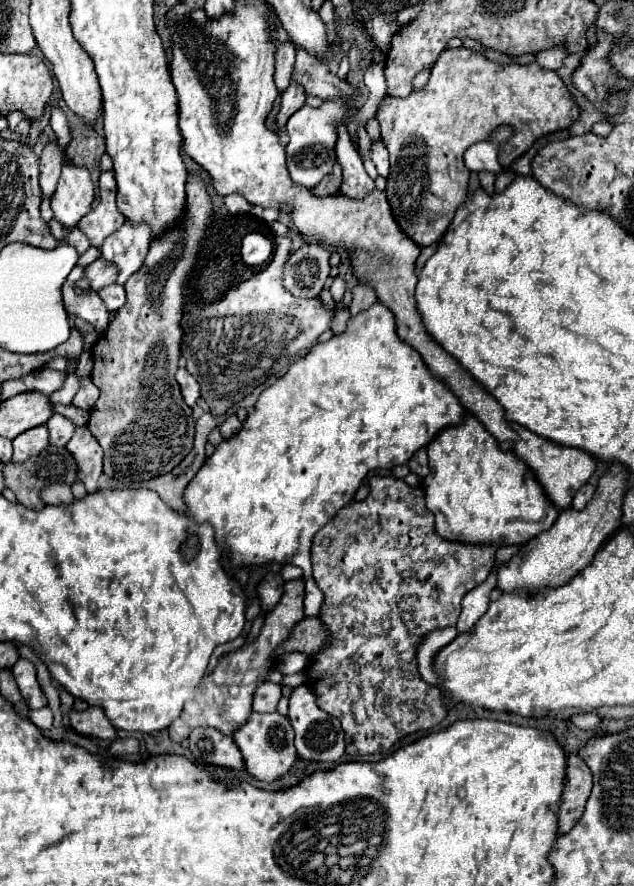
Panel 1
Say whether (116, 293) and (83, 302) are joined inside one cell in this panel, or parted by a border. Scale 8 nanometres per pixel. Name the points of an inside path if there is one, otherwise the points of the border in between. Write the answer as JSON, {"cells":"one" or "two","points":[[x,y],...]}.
{"cells":"two","points":[[99,291],[100,297],[102,298],[102,301],[105,302],[105,306],[107,307],[107,310],[109,310],[109,312],[111,313],[111,316]]}

